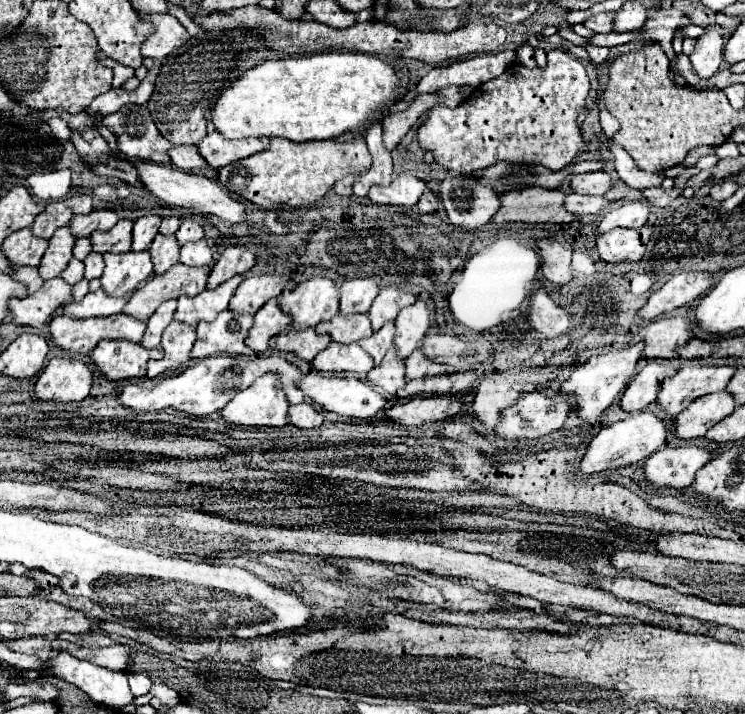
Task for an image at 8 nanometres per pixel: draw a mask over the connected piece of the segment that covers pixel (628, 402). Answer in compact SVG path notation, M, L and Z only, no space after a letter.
M648 361L648 365L630 379L630 383L624 389L624 395L620 399L620 407L628 413L642 411L644 407L648 407L650 403L656 401L662 381L666 377L672 377L674 373L676 373L676 369L670 365Z

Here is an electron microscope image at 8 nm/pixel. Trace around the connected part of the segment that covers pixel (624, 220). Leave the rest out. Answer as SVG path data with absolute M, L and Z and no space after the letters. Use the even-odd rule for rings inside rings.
M626 201L620 207L612 207L598 223L596 233L602 235L614 227L630 227L638 229L646 225L648 219L648 203L646 201Z

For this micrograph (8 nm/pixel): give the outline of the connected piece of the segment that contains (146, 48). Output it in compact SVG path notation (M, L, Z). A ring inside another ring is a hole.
M168 13L152 17L144 15L144 19L150 19L154 23L156 33L142 43L142 55L152 57L158 63L164 63L170 55L174 55L184 43L192 39L188 31L180 25L180 21Z

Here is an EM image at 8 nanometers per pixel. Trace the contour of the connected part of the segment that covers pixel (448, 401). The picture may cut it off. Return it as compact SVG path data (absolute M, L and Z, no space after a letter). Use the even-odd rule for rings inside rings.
M452 395L446 397L418 397L406 403L394 403L384 411L384 419L392 423L400 423L406 427L418 427L424 423L442 421L458 415L462 403Z

